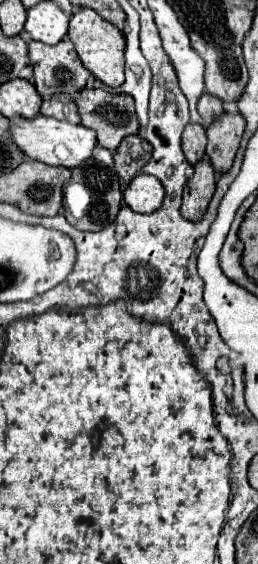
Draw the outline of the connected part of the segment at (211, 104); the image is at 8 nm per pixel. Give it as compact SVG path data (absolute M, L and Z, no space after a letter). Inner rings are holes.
M204 92L198 100L198 112L206 122L212 122L216 118L220 118L220 112L224 112L222 108L222 100L216 96L210 96L208 92Z

